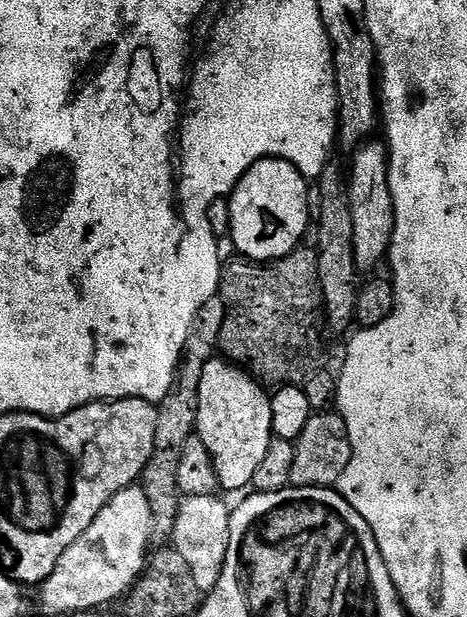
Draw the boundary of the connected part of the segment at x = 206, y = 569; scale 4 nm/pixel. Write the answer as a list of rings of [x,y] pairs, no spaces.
[[[219,495],[184,496],[170,537],[178,554],[182,554],[182,558],[186,558],[190,565],[190,574],[194,574],[194,582],[201,594],[207,594],[214,586],[218,586],[218,578],[222,578],[222,566],[226,566],[226,550],[230,550],[232,514],[229,505],[224,505],[220,499]]]

